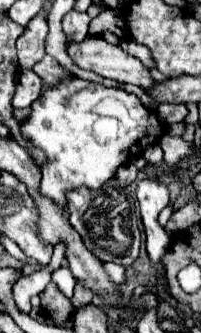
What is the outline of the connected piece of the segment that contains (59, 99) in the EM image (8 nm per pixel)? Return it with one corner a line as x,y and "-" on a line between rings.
80,78
48,88
32,104
28,122
22,124
22,134
48,156
48,164
42,166
40,190
60,206
66,206
68,190
78,186
102,186
132,154
158,142
162,130
164,124
160,118
134,94

